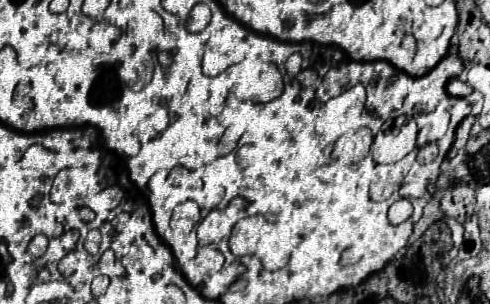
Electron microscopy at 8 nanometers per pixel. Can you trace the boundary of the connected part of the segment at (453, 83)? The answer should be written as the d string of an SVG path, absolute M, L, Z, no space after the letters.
M457 78L448 82L446 90L450 95L455 97L466 97L473 92L473 88L471 86Z

